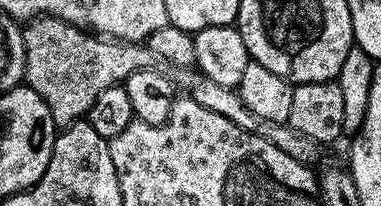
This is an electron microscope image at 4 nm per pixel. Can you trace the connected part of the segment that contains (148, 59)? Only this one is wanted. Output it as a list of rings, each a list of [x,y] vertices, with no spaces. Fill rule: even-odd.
[[[42,16],[32,20],[22,30],[22,35],[25,43],[24,80],[26,86],[43,97],[44,103],[51,109],[56,128],[67,128],[70,124],[84,118],[103,89],[118,86],[125,81],[127,76],[139,69],[155,68],[157,73],[162,73],[163,77],[173,81],[174,86],[180,92],[198,101],[199,105],[219,113],[220,116],[227,117],[240,128],[271,141],[277,149],[287,153],[300,164],[314,166],[326,158],[324,157],[327,151],[326,144],[315,141],[313,137],[308,137],[305,133],[299,133],[289,124],[264,120],[263,117],[256,116],[251,109],[247,109],[241,95],[234,88],[216,84],[195,67],[178,68],[171,64],[167,57],[148,45],[111,40],[86,31],[85,28],[77,27],[73,23],[54,19],[53,16]]]

